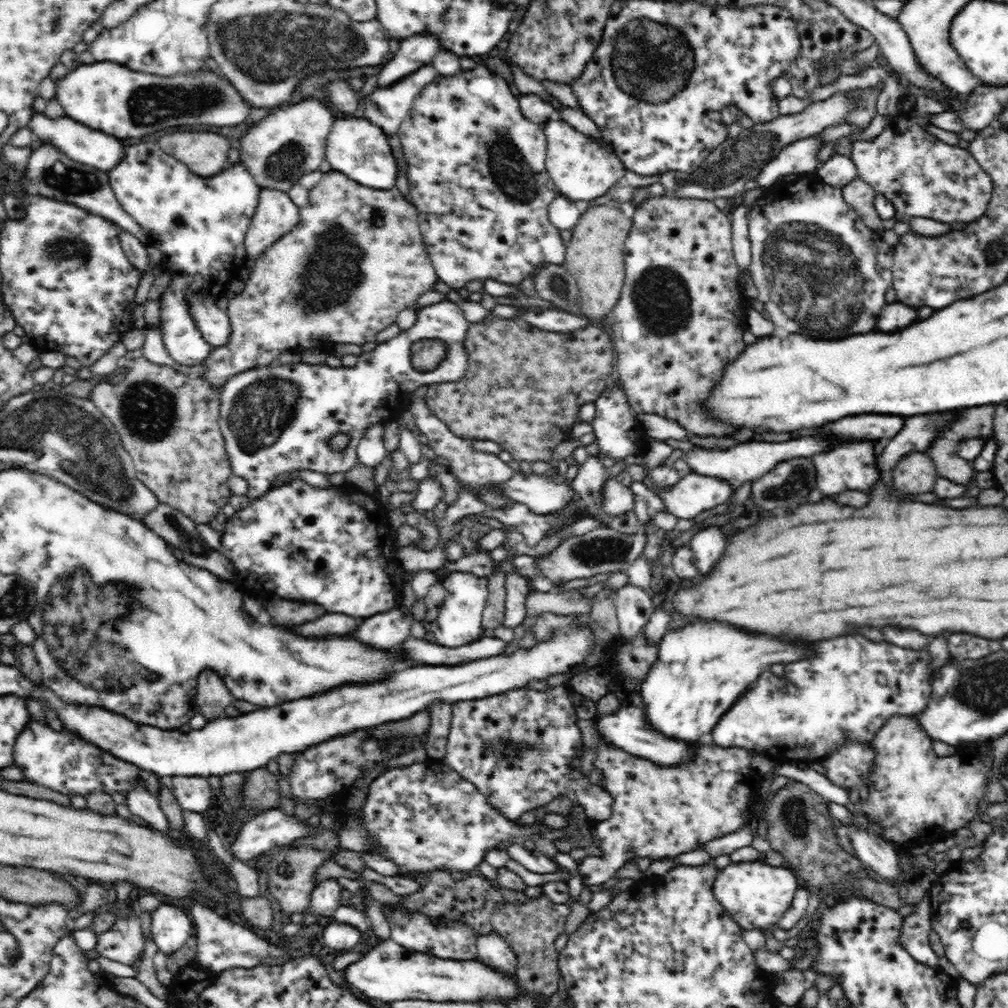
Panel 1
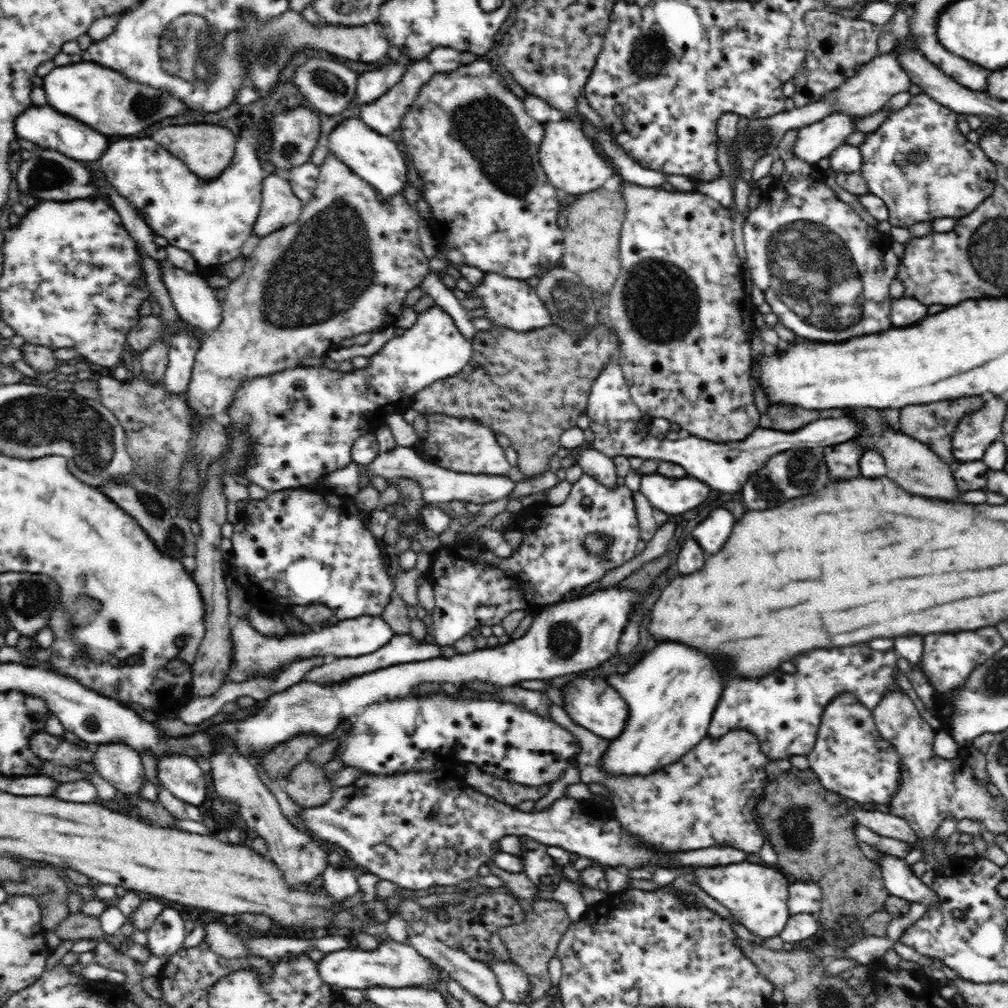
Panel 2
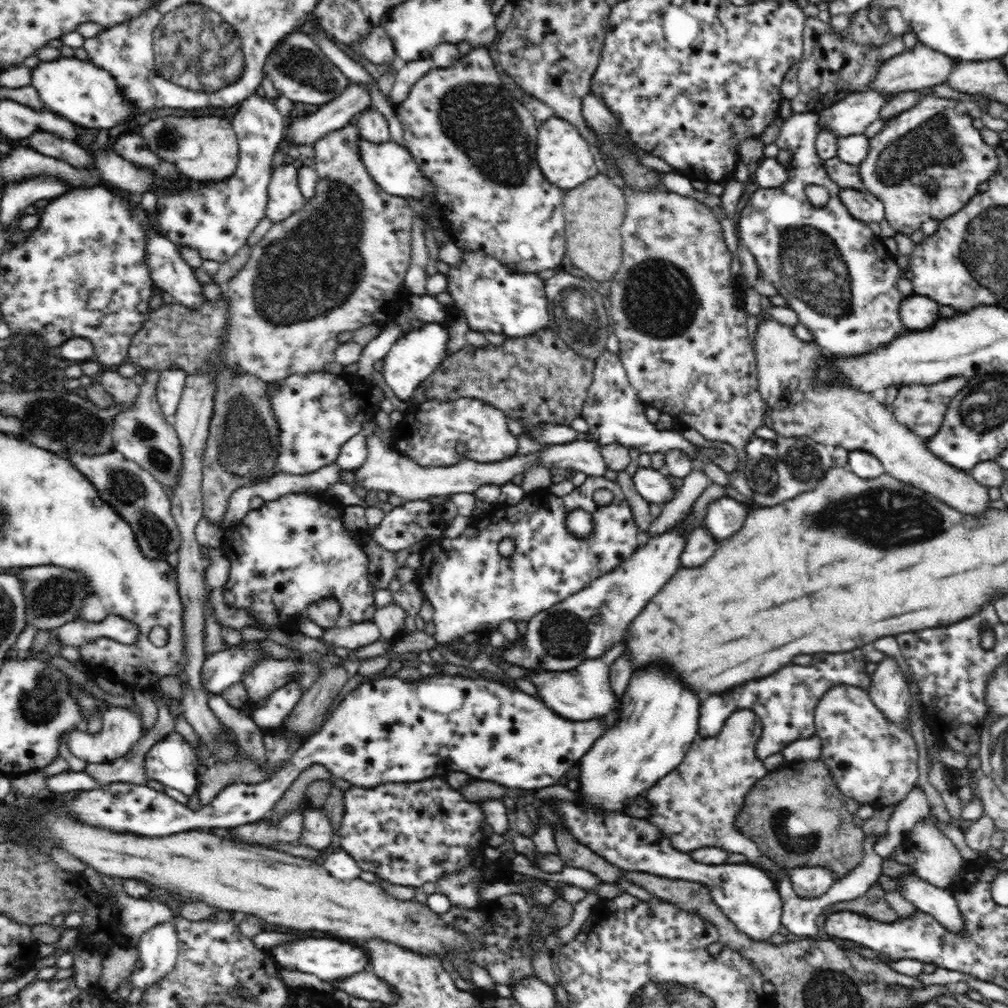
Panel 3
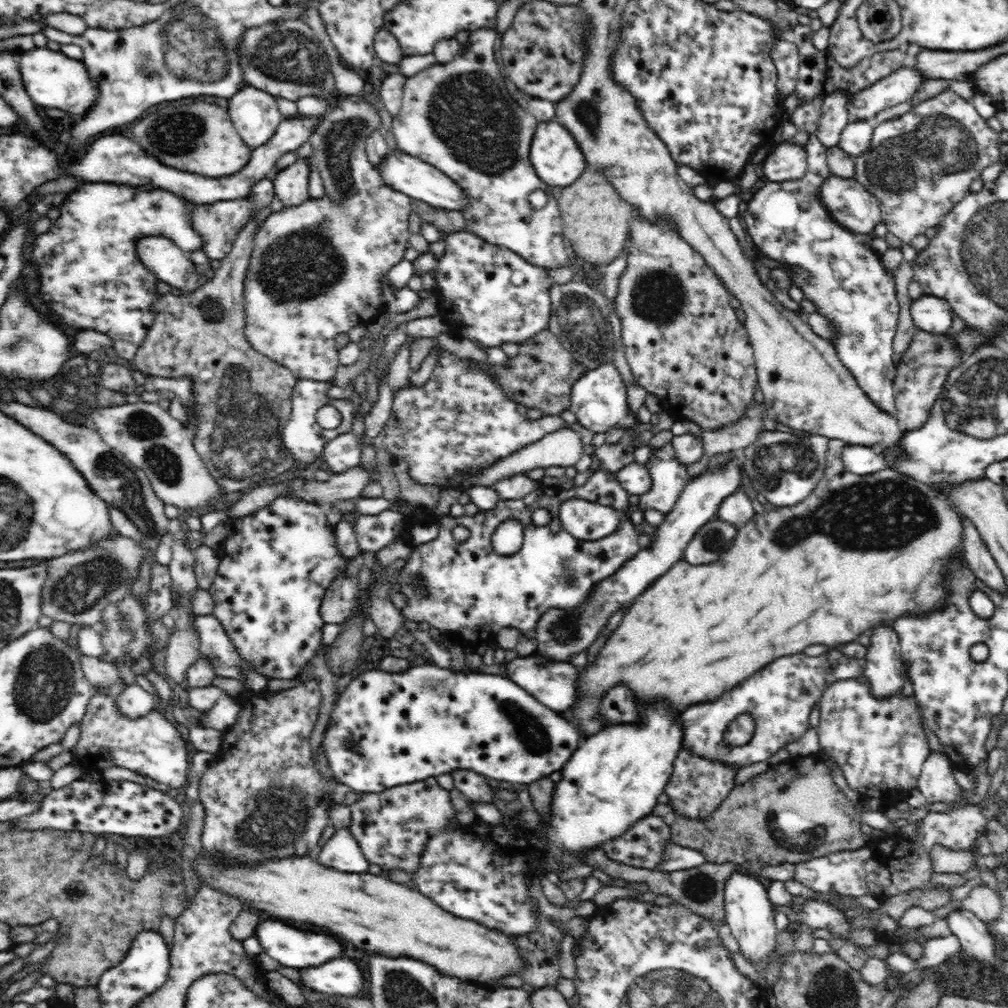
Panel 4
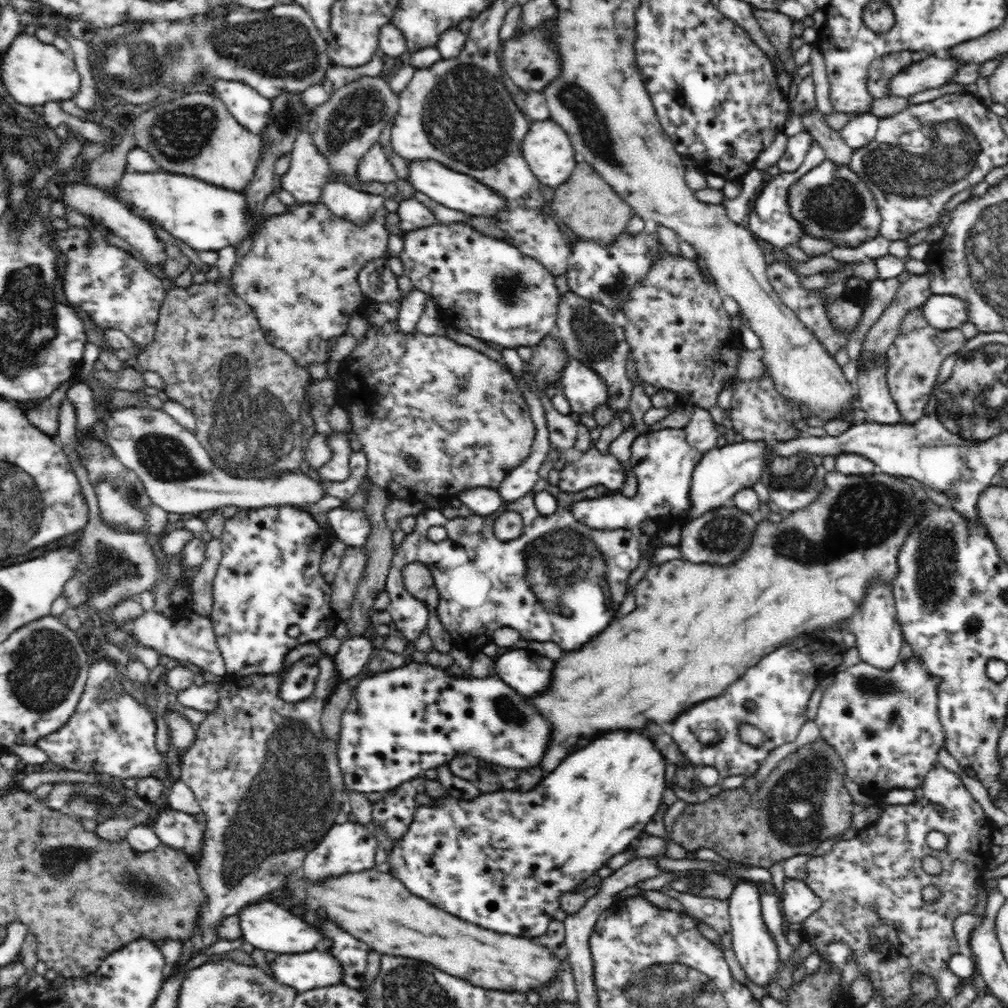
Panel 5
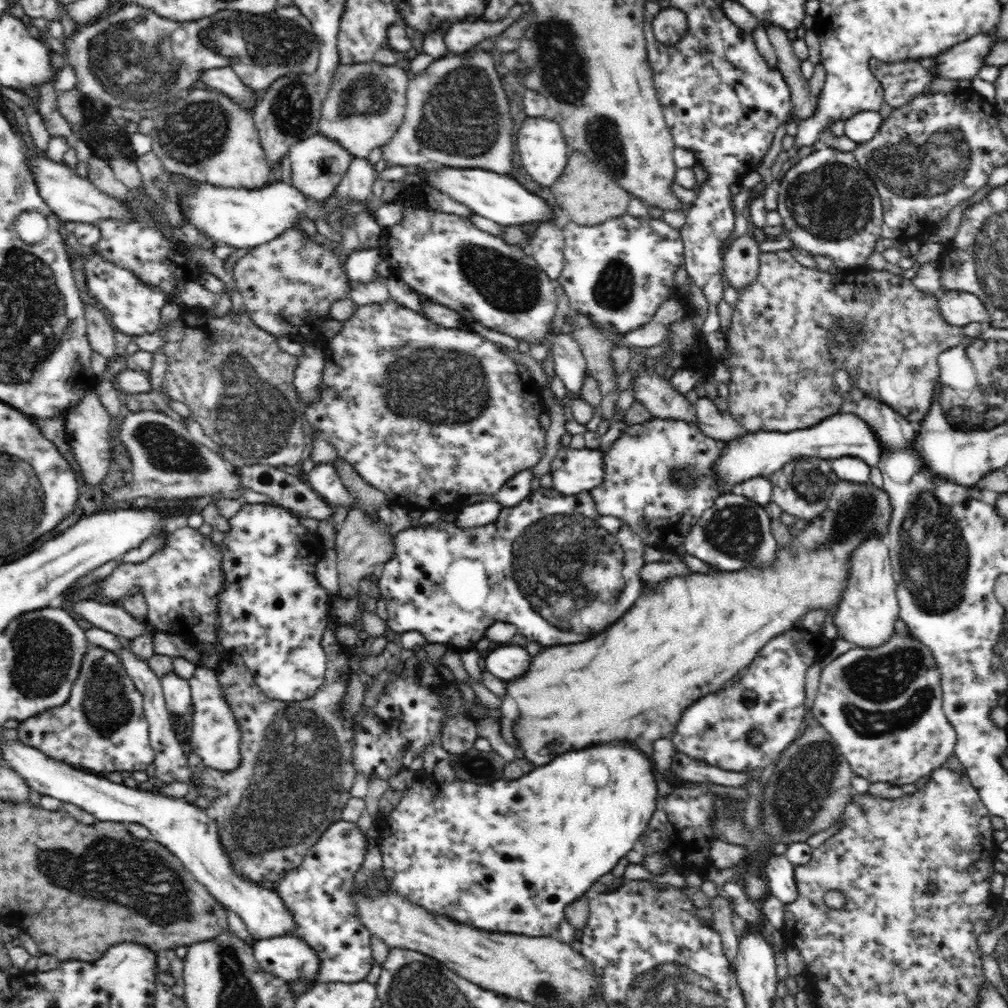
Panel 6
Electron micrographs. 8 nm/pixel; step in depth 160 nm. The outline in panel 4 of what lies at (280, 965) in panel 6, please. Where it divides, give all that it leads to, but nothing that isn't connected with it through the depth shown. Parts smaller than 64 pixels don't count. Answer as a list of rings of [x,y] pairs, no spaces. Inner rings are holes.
[[[336,958],[320,966],[299,969],[305,988],[329,995],[358,996],[364,990],[364,978],[352,959]]]

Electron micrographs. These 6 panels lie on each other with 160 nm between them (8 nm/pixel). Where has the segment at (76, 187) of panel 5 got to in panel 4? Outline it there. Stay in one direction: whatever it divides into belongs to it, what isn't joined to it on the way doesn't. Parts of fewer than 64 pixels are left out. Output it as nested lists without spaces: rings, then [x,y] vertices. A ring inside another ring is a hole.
[[[144,236],[136,240],[136,251],[147,271],[156,276],[158,283],[178,289],[181,295],[188,295],[199,288],[198,267],[169,238]]]

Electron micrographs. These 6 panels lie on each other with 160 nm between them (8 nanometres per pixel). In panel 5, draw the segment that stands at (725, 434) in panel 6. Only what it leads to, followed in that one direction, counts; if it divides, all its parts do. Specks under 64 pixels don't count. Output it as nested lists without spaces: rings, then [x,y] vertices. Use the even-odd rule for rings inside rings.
[[[695,408],[691,420],[683,429],[688,444],[704,453],[716,447],[721,433],[721,428],[714,423],[710,411],[705,408]]]

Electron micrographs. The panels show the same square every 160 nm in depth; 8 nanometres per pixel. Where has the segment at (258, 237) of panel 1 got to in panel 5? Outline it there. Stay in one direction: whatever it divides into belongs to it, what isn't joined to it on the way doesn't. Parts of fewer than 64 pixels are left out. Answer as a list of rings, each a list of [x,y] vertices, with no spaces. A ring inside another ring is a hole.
[[[308,130],[300,131],[297,134],[293,149],[289,155],[291,160],[290,168],[280,178],[282,190],[290,192],[299,203],[320,203],[323,196],[323,186],[338,181],[338,177],[334,178],[331,174],[327,157],[320,154]]]

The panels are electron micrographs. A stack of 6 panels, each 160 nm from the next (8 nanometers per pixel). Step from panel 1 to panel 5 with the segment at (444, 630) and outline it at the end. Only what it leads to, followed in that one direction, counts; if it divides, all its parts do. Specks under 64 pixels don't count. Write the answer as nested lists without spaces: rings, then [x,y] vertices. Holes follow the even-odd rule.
[[[538,479],[536,486],[526,496],[518,500],[503,501],[499,512],[480,516],[472,513],[466,517],[448,519],[441,510],[435,508],[422,508],[416,514],[414,531],[404,538],[401,545],[394,548],[394,558],[386,576],[384,590],[388,592],[390,604],[385,609],[392,617],[395,628],[399,630],[408,641],[416,641],[422,632],[426,633],[426,626],[430,612],[422,600],[412,596],[404,586],[402,569],[410,563],[420,562],[432,573],[434,587],[438,590],[438,606],[436,616],[450,634],[454,647],[468,650],[468,644],[476,642],[483,646],[492,641],[492,634],[497,628],[508,626],[514,628],[526,640],[536,642],[556,642],[562,650],[576,650],[588,638],[600,634],[618,612],[624,594],[627,590],[628,576],[638,568],[642,557],[639,545],[640,534],[637,530],[618,528],[610,531],[592,530],[589,526],[577,521],[571,511],[571,506],[579,500],[596,499],[606,496],[610,490],[604,485],[590,486],[586,490],[567,493],[559,485],[552,485],[546,479]],[[538,492],[552,494],[557,502],[557,510],[548,517],[540,515],[534,503],[534,496]],[[516,511],[524,523],[522,537],[509,542],[500,542],[494,535],[494,523],[499,513]],[[435,526],[444,526],[448,531],[448,538],[442,542],[430,542],[430,529]],[[561,610],[573,611],[568,618],[560,618]]]

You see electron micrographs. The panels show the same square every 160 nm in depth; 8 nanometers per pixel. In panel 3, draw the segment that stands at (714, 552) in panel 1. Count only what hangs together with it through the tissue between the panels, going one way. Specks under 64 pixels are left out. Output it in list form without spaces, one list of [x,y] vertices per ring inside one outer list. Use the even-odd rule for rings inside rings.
[[[725,495],[707,506],[706,516],[701,526],[712,535],[712,539],[722,542],[722,538],[726,540],[728,536],[734,536],[742,528],[750,508],[751,506],[744,502]]]

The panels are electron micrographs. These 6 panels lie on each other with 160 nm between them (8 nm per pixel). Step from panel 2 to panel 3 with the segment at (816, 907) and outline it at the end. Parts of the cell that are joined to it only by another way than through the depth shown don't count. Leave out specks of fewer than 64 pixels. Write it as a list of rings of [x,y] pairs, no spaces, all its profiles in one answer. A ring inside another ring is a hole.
[[[799,867],[790,869],[789,872],[793,891],[800,898],[818,898],[841,878],[836,875],[836,871],[824,867]]]

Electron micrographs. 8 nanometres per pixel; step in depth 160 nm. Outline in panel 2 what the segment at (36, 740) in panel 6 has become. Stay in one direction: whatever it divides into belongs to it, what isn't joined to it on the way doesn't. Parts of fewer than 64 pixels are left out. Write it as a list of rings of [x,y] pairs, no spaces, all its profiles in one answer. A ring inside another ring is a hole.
[[[169,755],[158,759],[158,781],[178,800],[200,807],[207,797],[205,773],[190,756]]]

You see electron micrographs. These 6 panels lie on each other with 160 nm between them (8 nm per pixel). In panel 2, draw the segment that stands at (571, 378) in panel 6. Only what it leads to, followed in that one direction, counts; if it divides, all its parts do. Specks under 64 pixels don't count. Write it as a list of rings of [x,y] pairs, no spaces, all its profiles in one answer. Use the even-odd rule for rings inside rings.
[[[616,358],[604,364],[602,372],[592,385],[585,412],[590,417],[589,428],[595,434],[592,446],[596,450],[610,458],[618,455],[638,456],[643,459],[656,458],[680,464],[688,476],[726,494],[741,491],[746,480],[766,466],[770,456],[796,448],[823,449],[834,444],[842,444],[852,441],[860,432],[860,423],[856,419],[842,415],[840,418],[820,418],[790,432],[758,427],[741,441],[717,443],[689,434],[683,434],[681,438],[672,441],[665,436],[656,438],[644,428],[641,422],[644,413],[632,401],[628,383]]]

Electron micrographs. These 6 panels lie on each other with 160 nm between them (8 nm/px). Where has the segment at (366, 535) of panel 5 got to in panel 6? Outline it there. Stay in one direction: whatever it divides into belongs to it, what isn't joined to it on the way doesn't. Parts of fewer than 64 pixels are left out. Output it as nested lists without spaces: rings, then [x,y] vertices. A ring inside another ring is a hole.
[[[252,464],[244,465],[244,468],[234,468],[233,472],[240,483],[246,488],[261,492],[269,496],[275,504],[288,509],[294,516],[306,520],[308,516],[316,520],[326,520],[334,514],[334,510],[314,489],[309,488],[303,481],[300,481],[295,471],[285,471],[278,465]]]

